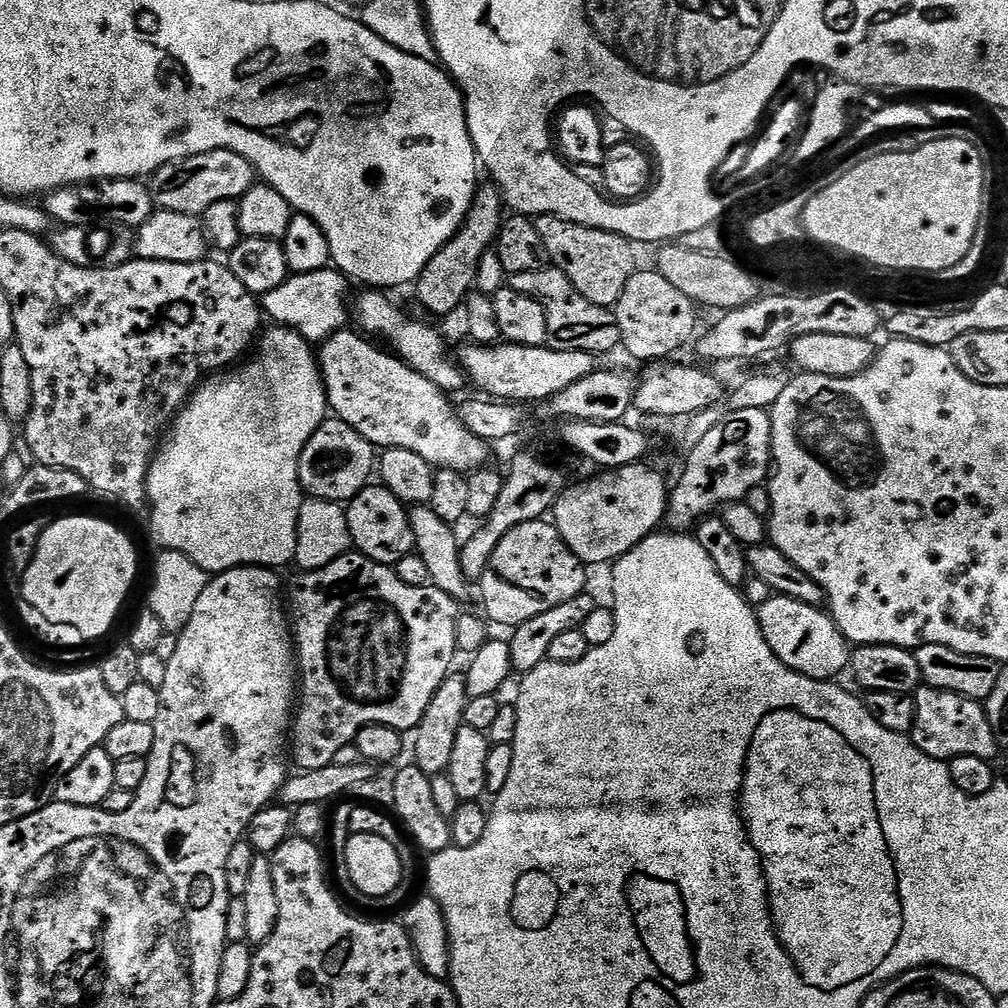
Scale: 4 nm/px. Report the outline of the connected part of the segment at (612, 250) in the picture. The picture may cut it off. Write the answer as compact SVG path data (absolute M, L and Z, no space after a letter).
M538 216L534 223L538 234L542 234L542 242L546 242L551 267L562 270L586 302L615 309L618 298L622 298L622 290L626 290L626 282L638 271L633 241L601 228L575 224L560 216Z

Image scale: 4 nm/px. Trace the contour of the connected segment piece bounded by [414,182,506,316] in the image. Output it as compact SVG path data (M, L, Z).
M491 182L485 184L485 188L484 185L477 187L476 200L460 233L446 247L438 250L434 258L430 258L426 270L422 270L420 279L415 281L414 289L421 306L436 316L448 316L463 305L468 293L473 291L480 260L495 245L500 225L506 219L506 205L500 189Z

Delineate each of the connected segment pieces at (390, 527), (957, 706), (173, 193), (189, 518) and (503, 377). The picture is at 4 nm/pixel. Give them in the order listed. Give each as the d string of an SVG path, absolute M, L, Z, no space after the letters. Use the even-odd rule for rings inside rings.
M369 486L362 489L353 500L347 501L346 511L355 551L374 562L389 566L395 566L402 562L402 558L413 555L415 538L409 509L397 496L390 494L388 488Z
M927 686L917 688L914 693L914 699L916 701L916 713L914 714L914 726L910 733L910 739L913 744L918 746L918 750L922 750L922 754L945 762L959 756L982 758L989 762L995 761L996 752L999 753L1001 751L1001 746L994 738L994 730L990 730L988 715L985 714L981 701L971 700L953 692Z
M219 148L213 152L191 156L179 163L162 166L152 173L150 187L157 209L200 218L206 210L210 210L210 206L214 206L214 202L239 201L257 180L256 170L250 162L246 162L246 158Z
M272 326L269 329L268 333L265 331L259 337L260 349L257 350L256 357L249 364L241 363L231 370L221 371L219 374L205 379L193 391L188 398L187 405L180 409L176 419L172 421L166 439L159 445L158 451L152 457L151 464L148 465L147 503L153 538L160 544L161 549L188 556L200 569L211 575L219 575L240 567L279 568L278 566L293 563L297 550L298 514L306 499L305 493L300 487L300 455L306 442L310 442L314 430L318 430L318 426L322 426L330 416L328 392L324 389L324 375L320 373L320 361L313 345L289 328Z
M501 342L494 345L465 343L465 348L458 352L458 363L464 369L467 379L472 380L481 388L483 395L495 398L501 402L535 402L545 400L558 390L566 390L566 386L574 386L580 378L586 378L591 372L597 371L597 357L590 352L563 352L547 346L535 348L534 346L522 346L521 344L509 344Z

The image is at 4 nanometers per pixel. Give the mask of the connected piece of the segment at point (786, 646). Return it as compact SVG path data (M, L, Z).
M773 594L770 602L758 605L756 617L766 642L770 642L770 650L774 650L774 654L778 654L778 658L782 658L790 670L806 678L832 682L843 668L845 671L849 667L850 645L823 607L815 608L789 596Z

